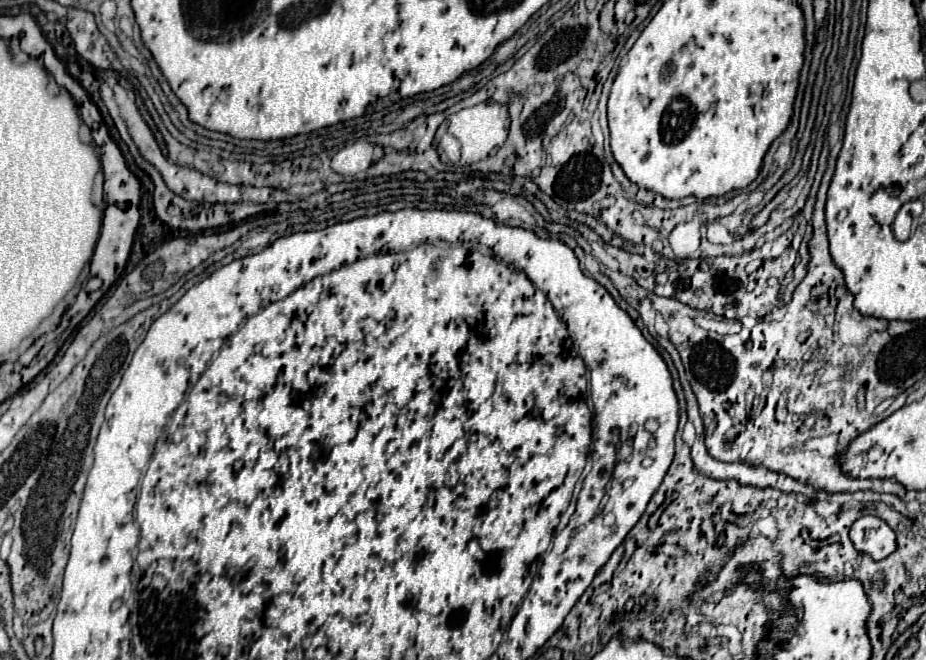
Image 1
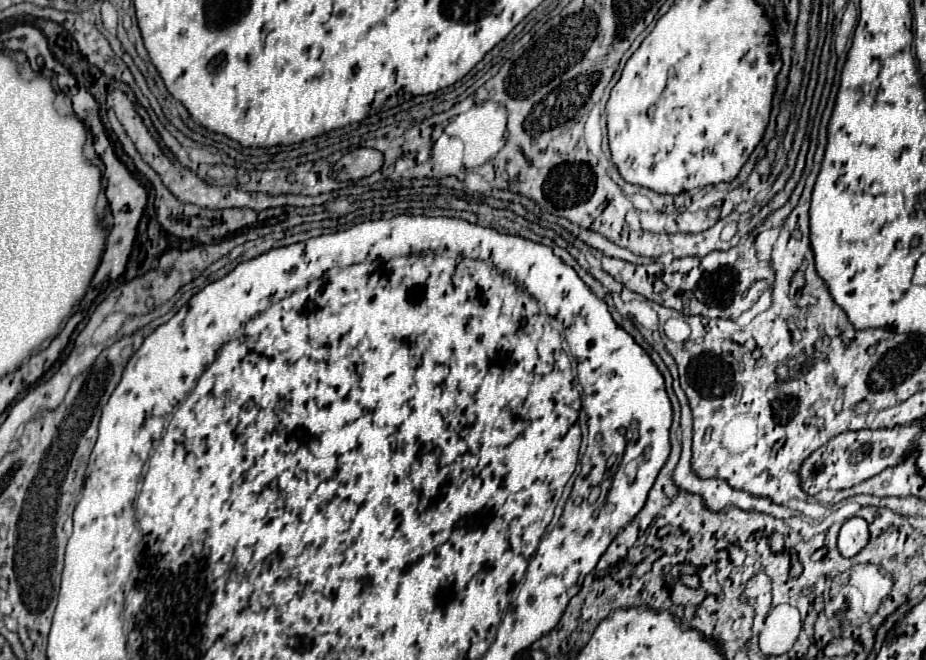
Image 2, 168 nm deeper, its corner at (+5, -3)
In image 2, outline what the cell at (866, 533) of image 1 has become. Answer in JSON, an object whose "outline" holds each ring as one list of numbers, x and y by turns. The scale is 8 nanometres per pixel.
{"outline":[[850,518,838,534,838,550,844,558,856,556,870,542,868,522,864,518]]}

